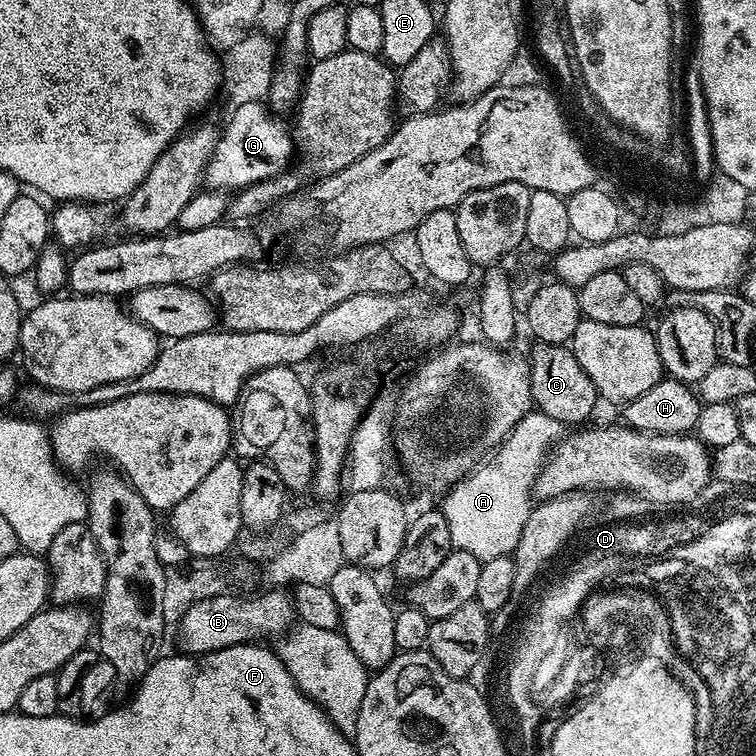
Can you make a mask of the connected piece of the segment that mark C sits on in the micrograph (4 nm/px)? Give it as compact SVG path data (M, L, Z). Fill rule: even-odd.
M537 343L530 355L530 386L532 387L532 403L539 411L554 418L565 426L580 426L596 408L598 393L594 382L586 375L586 370L578 366L578 358L574 358L571 347L563 344Z

